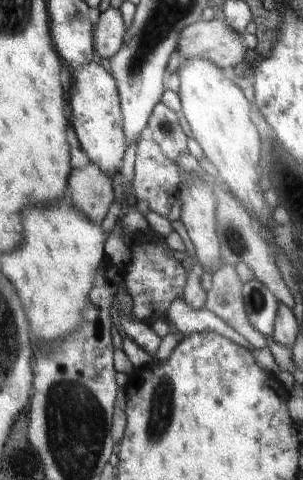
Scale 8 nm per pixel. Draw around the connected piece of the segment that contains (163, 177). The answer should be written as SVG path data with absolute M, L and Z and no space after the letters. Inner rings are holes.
M141 139L136 154L135 179L133 180L133 192L138 201L146 202L151 212L167 218L178 196L178 183L177 166L167 160L167 156L160 151L156 142Z

